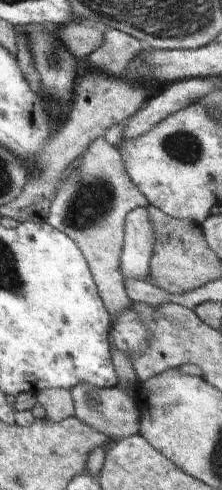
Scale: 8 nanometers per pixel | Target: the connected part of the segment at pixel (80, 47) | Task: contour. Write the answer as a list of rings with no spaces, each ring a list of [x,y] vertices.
[[[71,23],[58,29],[58,39],[66,45],[66,49],[70,49],[76,60],[82,61],[104,45],[104,31],[92,24]]]

